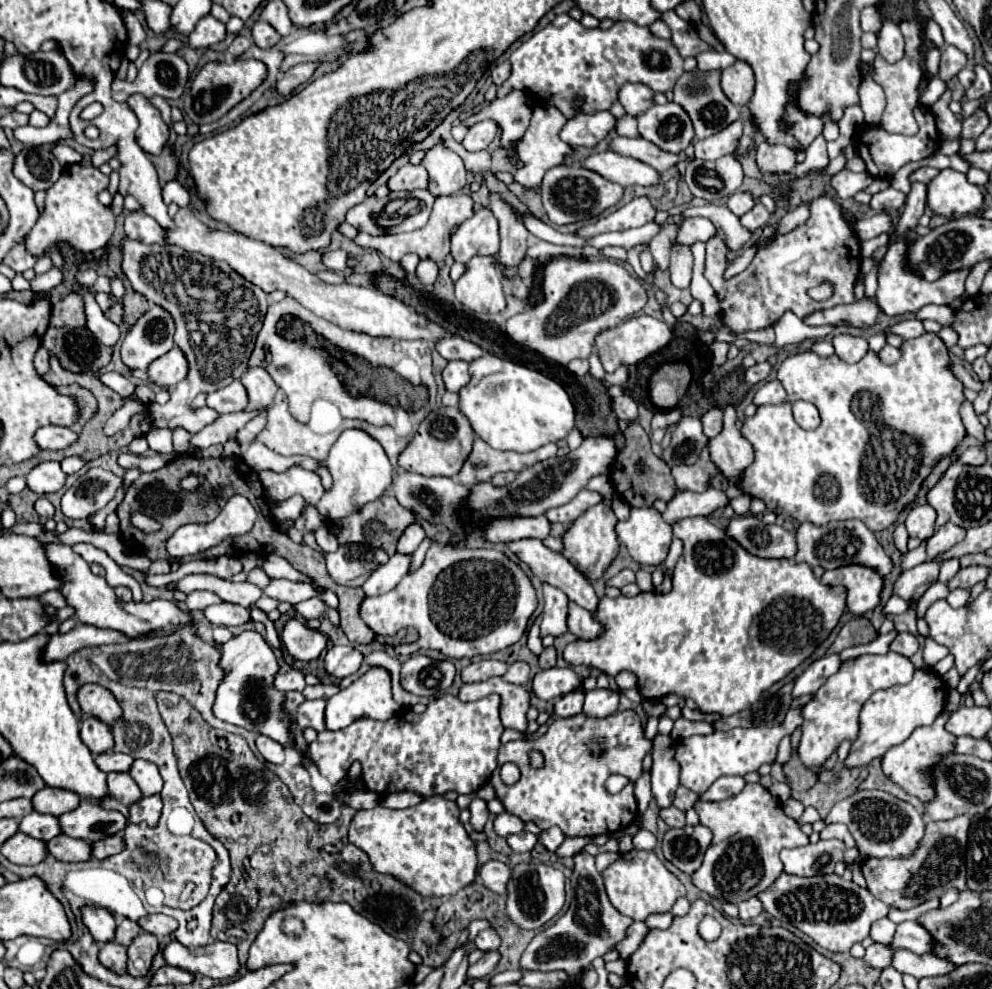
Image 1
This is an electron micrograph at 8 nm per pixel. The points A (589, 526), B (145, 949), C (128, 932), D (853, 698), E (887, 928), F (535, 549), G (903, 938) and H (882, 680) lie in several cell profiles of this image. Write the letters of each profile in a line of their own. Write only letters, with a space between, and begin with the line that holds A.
A
B
C
D H
E
F
G

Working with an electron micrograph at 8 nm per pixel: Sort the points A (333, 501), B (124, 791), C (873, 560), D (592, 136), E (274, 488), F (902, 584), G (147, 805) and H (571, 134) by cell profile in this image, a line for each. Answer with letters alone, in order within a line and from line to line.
A
B
C
D H
E
F
G

